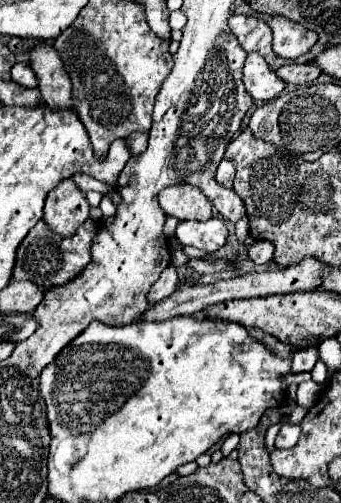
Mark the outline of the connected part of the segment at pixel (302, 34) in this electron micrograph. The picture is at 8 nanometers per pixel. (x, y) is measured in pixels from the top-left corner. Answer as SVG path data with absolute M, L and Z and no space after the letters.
M263 16L263 20L271 20L270 27L274 27L272 48L274 52L288 60L295 60L305 54L315 42L317 34L307 30L305 26L285 18L285 16Z

